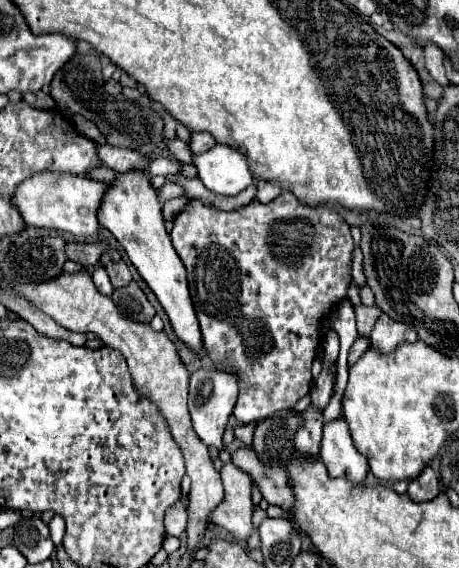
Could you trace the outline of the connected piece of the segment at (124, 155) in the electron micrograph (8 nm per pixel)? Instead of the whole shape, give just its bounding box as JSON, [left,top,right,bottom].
[97,142,149,172]

